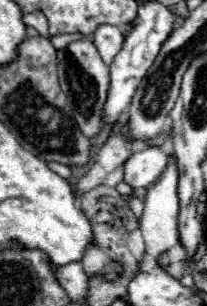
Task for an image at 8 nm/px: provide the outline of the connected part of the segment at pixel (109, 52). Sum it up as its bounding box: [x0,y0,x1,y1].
[92,23,124,65]

